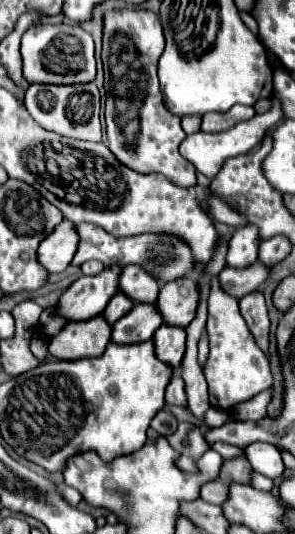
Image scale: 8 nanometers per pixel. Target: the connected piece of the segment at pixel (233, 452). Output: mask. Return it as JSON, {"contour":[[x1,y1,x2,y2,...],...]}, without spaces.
{"contour":[[223,442,213,444,213,450,217,450,225,460,233,460,233,458,243,458,245,456,245,450,243,448,231,446,231,444,223,444]]}

